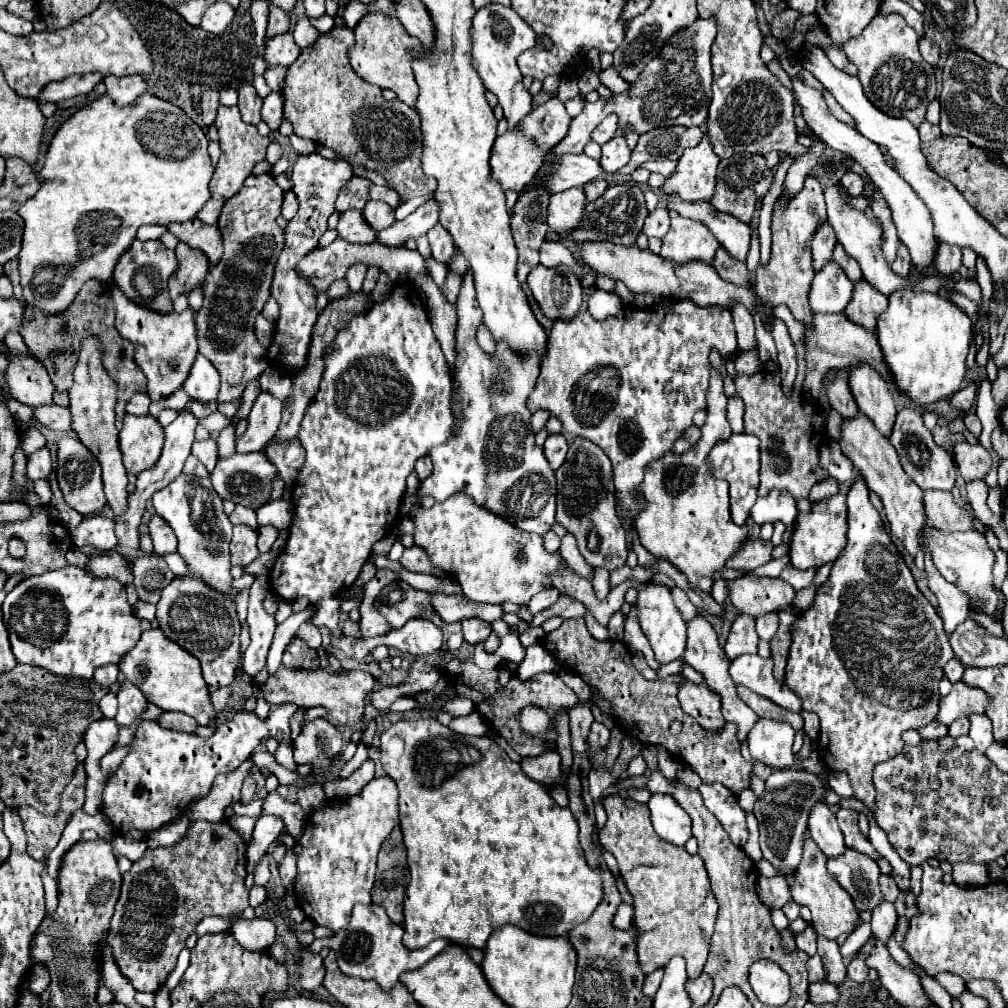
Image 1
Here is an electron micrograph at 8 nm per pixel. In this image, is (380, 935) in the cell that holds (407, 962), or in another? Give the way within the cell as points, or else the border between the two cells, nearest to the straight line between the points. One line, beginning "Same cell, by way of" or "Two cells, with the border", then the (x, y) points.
Same cell, by way of (391, 949)

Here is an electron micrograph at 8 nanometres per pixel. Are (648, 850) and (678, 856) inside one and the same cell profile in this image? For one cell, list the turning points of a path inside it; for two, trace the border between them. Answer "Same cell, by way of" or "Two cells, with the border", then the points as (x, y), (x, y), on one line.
Same cell, by way of (663, 857)

